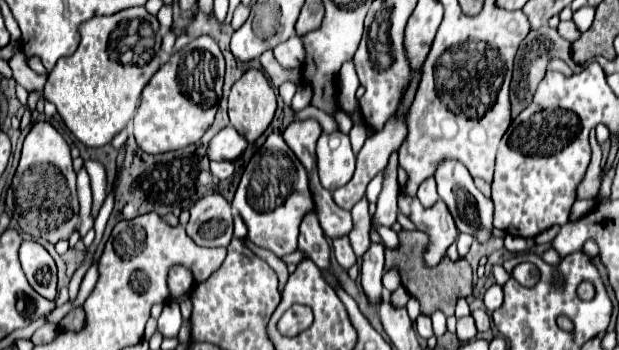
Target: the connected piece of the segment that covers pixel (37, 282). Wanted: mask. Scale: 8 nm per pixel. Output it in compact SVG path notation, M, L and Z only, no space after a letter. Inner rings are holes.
M28 239L20 247L20 263L28 283L42 297L56 299L56 263L52 255L34 239Z

